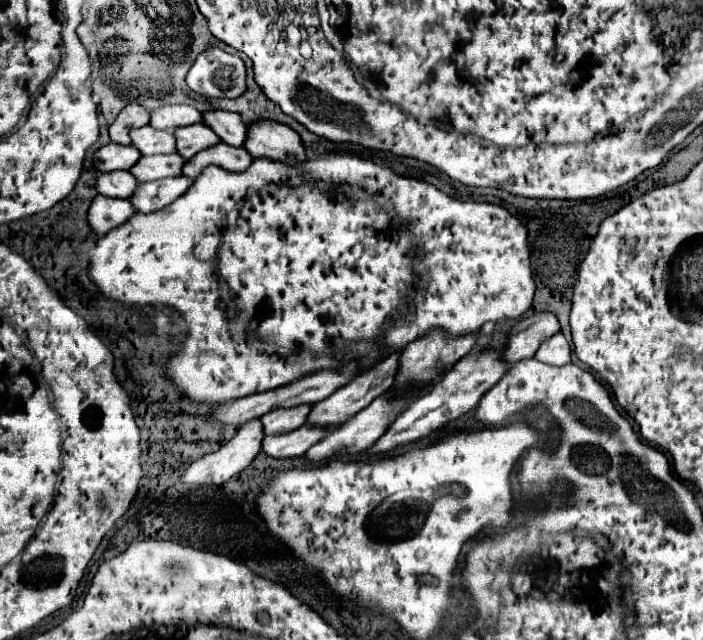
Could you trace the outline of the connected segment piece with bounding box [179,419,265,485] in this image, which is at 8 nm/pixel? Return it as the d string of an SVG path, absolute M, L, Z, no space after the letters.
M253 419L245 423L237 435L223 445L219 451L209 453L195 463L181 475L181 483L187 485L203 485L203 483L215 483L221 485L229 481L233 475L241 473L261 451L261 439L265 433L261 431L259 419Z

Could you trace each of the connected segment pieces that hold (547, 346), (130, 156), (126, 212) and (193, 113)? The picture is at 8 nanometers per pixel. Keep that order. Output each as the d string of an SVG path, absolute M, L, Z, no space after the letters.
M561 333L553 335L551 339L545 339L539 351L535 353L535 359L547 365L555 365L555 367L567 365L571 361L571 349L569 349L567 339Z
M109 143L105 147L101 147L99 151L95 151L93 155L93 167L101 173L105 171L129 170L133 167L133 163L137 163L139 159L139 151L133 145L117 145L117 143Z
M97 195L87 211L87 223L89 227L101 237L115 229L117 225L125 223L135 213L133 205L125 199L109 199L103 195Z
M165 105L151 111L149 115L151 115L149 125L153 129L165 129L165 131L175 131L177 127L201 121L201 113L191 105Z

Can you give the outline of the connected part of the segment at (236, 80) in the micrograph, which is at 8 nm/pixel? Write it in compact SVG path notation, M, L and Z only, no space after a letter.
M205 49L187 73L191 91L205 97L235 99L245 93L245 63L221 49Z

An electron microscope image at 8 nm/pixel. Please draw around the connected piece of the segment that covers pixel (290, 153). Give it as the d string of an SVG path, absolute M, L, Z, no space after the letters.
M261 119L251 123L247 127L247 139L243 147L253 157L279 159L291 165L307 159L301 137L291 127L271 119Z

